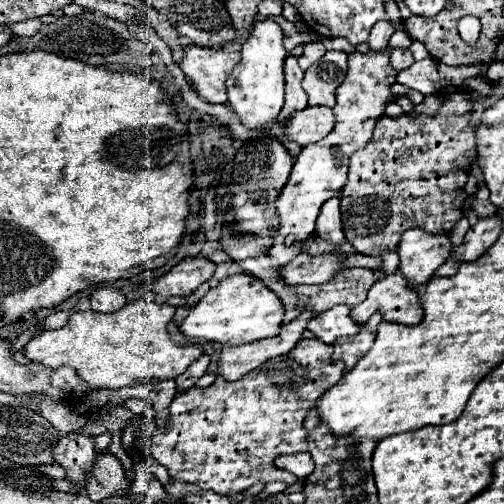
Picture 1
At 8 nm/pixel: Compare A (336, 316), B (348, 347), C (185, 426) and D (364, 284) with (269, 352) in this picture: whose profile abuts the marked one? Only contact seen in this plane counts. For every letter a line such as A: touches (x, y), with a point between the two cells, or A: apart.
A: touches (309, 321)
B: apart
C: touches (270, 359)
D: touches (309, 310)

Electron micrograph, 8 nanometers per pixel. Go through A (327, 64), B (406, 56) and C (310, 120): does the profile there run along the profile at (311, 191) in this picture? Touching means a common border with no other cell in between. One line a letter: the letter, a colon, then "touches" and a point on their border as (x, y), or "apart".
A: touches (341, 81)
B: touches (390, 62)
C: touches (329, 133)

